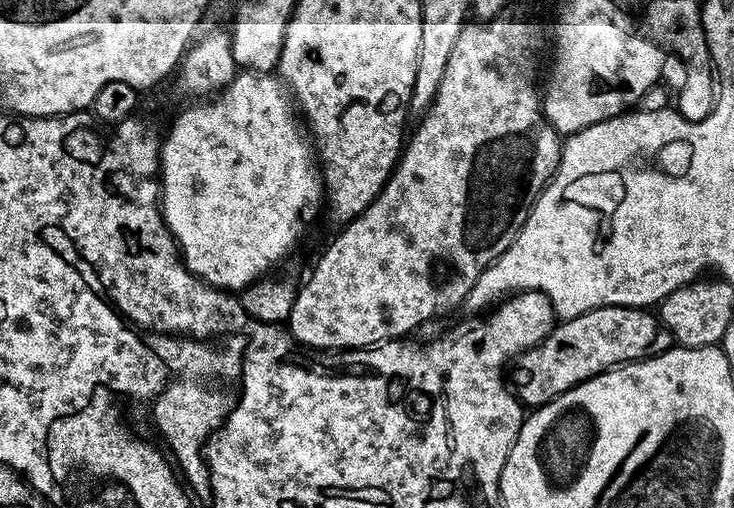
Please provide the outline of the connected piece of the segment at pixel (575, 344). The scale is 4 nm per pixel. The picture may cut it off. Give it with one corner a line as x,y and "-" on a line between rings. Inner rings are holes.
630,306
591,308
589,312
583,312
569,320
560,320
553,327
550,335
542,338
542,342
538,342
538,346
516,357
510,365
510,387
521,404
535,410
542,404
549,404
566,390
570,390
584,380
589,380
600,372
618,368
622,364
632,364
636,360
649,360
651,356
669,352
673,347
674,341
670,330
660,321
655,311

